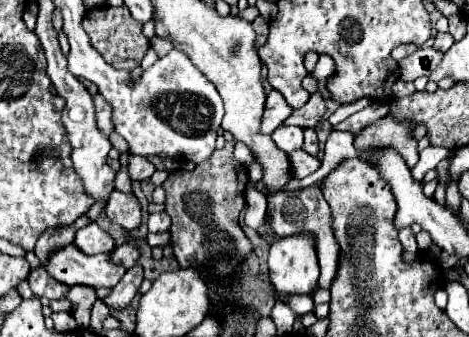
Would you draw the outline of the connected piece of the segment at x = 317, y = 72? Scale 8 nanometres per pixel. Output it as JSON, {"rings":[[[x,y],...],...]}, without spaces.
{"rings":[[[321,54],[317,66],[315,66],[315,70],[311,74],[317,76],[317,80],[323,80],[323,78],[333,76],[335,74],[335,62],[333,62],[333,58],[327,56],[327,54]]]}

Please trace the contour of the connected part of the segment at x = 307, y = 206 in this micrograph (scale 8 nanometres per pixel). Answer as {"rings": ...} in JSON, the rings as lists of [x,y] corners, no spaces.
{"rings":[[[317,184],[293,192],[277,192],[275,196],[269,196],[269,208],[267,212],[271,214],[271,224],[277,236],[291,236],[291,234],[301,234],[301,232],[311,232],[317,240],[317,256],[319,256],[319,266],[321,266],[321,276],[319,276],[319,286],[329,288],[333,276],[335,276],[335,260],[339,256],[339,250],[335,248],[335,238],[331,236],[331,210],[325,204],[325,198],[321,194],[321,188]]]}

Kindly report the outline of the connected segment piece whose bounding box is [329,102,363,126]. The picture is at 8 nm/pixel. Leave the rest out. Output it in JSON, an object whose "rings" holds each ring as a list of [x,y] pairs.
{"rings":[[[351,102],[351,104],[341,104],[331,116],[329,116],[329,122],[331,122],[331,126],[337,126],[339,122],[343,122],[345,118],[349,118],[351,114],[355,114],[355,112],[359,112],[363,108],[363,104],[361,102]]]}

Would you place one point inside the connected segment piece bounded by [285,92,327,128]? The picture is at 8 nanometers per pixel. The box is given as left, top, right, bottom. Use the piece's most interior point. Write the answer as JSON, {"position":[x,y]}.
{"position":[312,113]}

